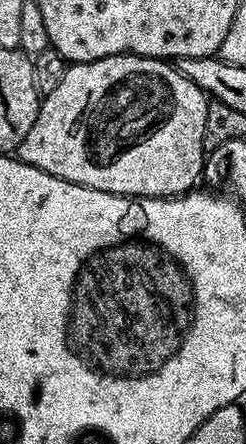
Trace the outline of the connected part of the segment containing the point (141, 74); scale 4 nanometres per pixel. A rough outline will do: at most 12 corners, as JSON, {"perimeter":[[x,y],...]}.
{"perimeter":[[139,54],[67,65],[18,145],[60,180],[189,194],[208,95]]}

